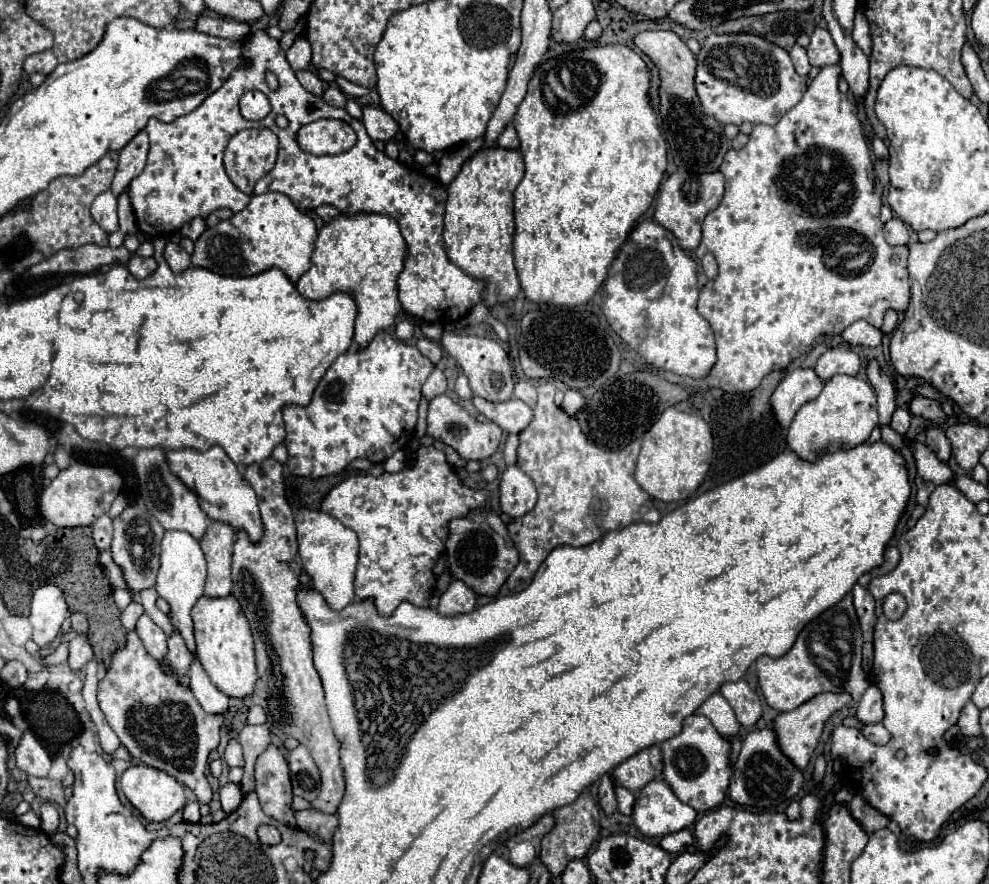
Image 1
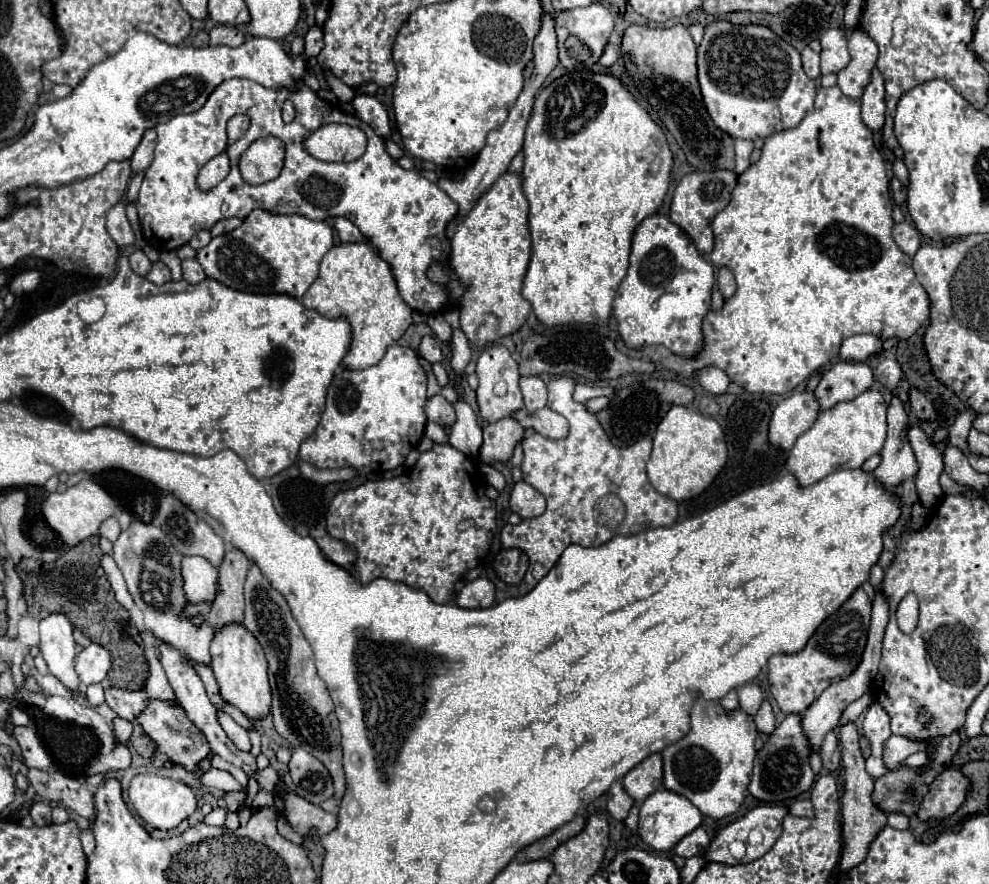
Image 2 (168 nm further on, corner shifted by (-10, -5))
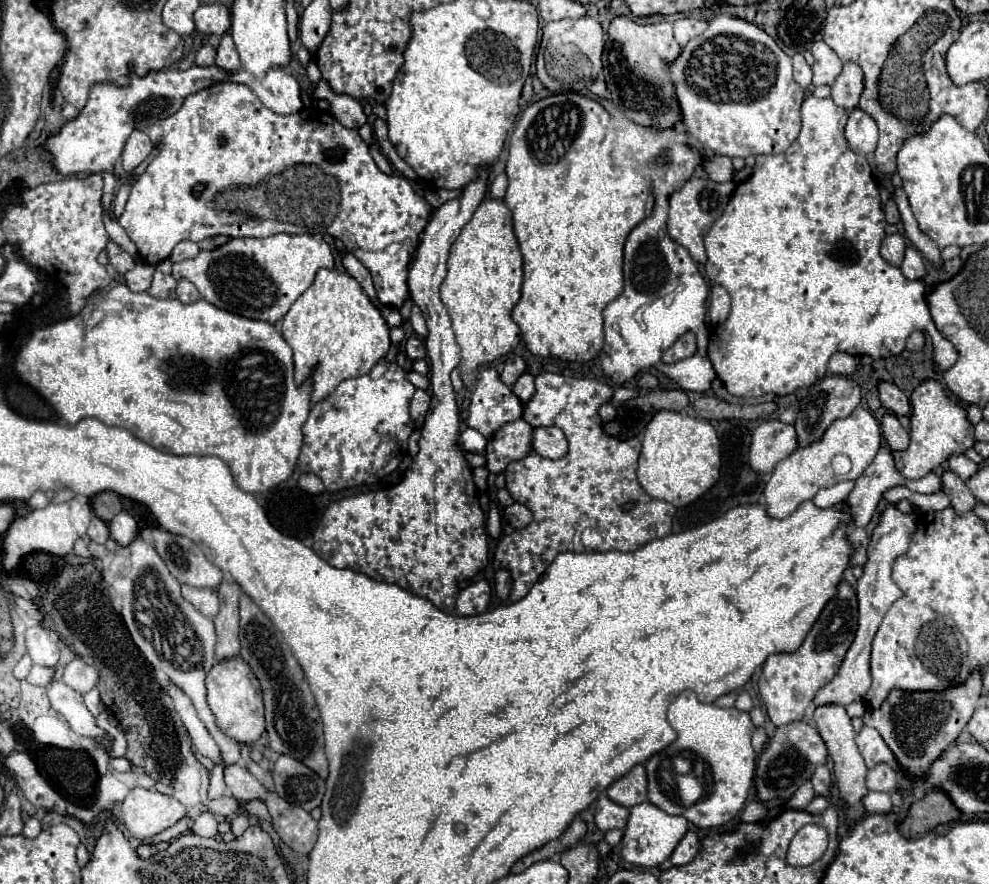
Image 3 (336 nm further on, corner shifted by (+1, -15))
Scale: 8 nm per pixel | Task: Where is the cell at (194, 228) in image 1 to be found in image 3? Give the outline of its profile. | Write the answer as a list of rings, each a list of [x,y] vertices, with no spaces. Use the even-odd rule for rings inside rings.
[[[180,241],[180,243],[174,247],[174,251],[172,251],[172,255],[170,255],[170,261],[172,261],[172,263],[178,263],[178,261],[194,259],[198,253],[200,253],[200,249],[198,249],[198,245],[196,245],[194,241]]]

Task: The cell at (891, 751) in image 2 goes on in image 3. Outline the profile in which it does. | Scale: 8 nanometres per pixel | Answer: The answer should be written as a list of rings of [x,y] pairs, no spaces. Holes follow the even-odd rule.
[[[886,763],[874,767],[868,771],[866,785],[870,791],[882,791],[882,793],[894,793],[898,789],[898,775],[888,767]]]

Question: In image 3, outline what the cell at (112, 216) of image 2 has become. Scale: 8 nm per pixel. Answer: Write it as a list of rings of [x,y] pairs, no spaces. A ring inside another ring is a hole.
[[[114,241],[108,243],[106,251],[108,251],[110,265],[112,265],[120,275],[124,275],[126,271],[130,271],[130,269],[136,265],[136,261],[134,261],[134,259],[132,259],[132,257],[122,249],[122,247],[118,247]]]

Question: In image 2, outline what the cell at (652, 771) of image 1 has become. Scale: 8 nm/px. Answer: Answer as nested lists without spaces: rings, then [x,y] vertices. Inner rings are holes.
[[[661,753],[649,755],[637,767],[633,767],[623,777],[625,791],[635,799],[635,803],[643,803],[651,793],[663,787],[663,759]]]

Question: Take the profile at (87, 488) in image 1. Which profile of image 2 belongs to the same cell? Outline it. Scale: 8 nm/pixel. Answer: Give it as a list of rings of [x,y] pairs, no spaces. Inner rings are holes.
[[[83,479],[77,485],[69,487],[65,493],[51,493],[43,503],[43,517],[45,521],[61,535],[61,539],[73,547],[81,543],[87,537],[93,537],[99,533],[99,527],[105,519],[113,517],[121,509],[121,501],[105,491],[97,481]]]

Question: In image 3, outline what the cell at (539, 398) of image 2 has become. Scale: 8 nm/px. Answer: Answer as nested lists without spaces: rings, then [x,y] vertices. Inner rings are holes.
[[[524,373],[514,385],[512,385],[512,391],[516,393],[516,397],[526,403],[532,395],[534,395],[534,377],[530,373]]]

